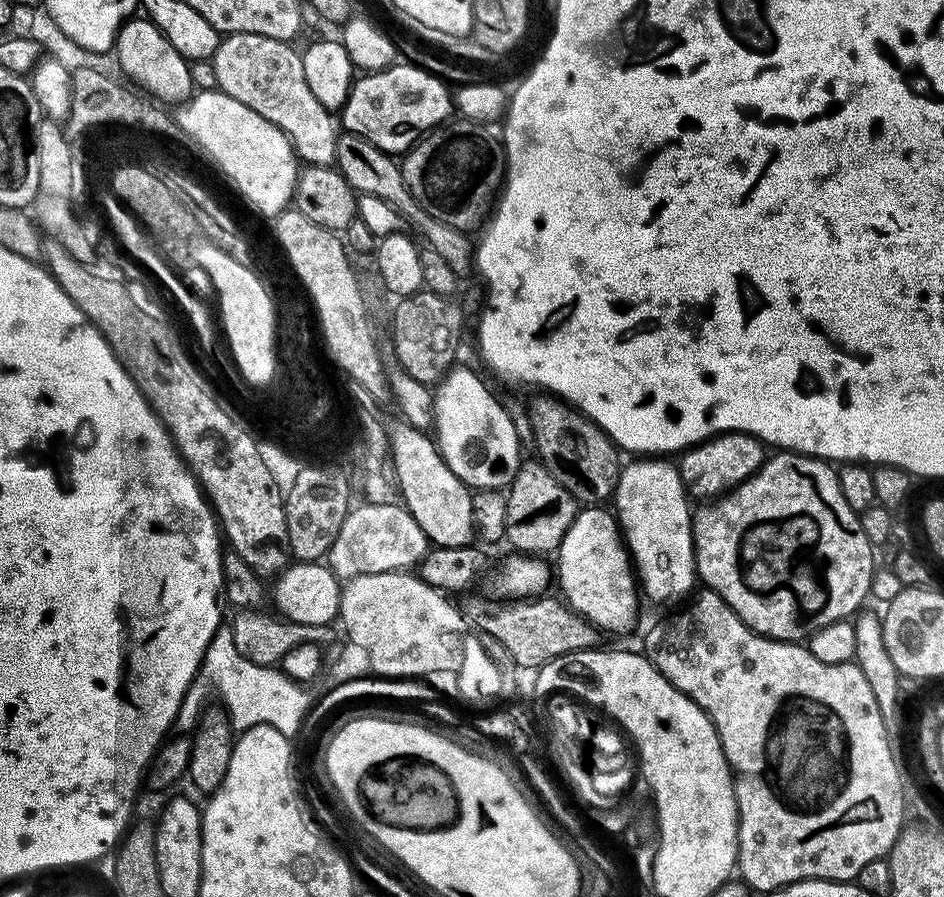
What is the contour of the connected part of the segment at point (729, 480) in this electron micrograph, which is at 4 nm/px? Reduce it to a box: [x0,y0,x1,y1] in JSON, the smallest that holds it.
[678,432,765,502]

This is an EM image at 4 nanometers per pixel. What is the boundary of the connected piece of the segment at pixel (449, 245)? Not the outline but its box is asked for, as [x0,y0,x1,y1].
[336,133,474,280]

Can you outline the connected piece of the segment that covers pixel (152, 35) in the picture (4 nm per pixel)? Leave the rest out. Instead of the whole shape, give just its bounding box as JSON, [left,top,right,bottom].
[114,18,194,102]

